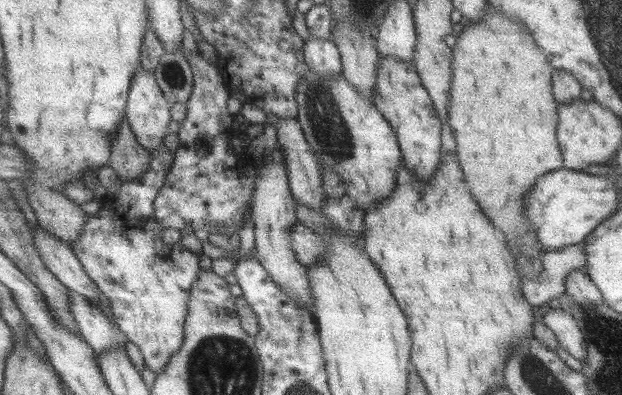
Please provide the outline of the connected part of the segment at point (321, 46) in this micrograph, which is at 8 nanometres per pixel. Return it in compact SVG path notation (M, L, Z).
M311 34L306 44L306 59L309 66L319 76L339 76L342 74L342 60L338 46L332 38L323 39Z

